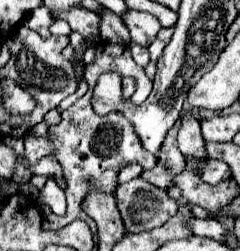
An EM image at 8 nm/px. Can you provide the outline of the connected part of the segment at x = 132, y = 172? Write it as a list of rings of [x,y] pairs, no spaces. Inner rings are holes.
[[[131,164],[131,166],[125,166],[125,168],[119,172],[119,182],[129,182],[129,180],[137,178],[141,172],[143,172],[143,168],[141,168],[139,164]]]

